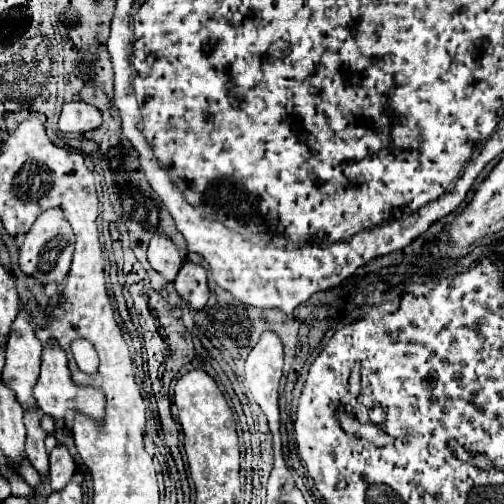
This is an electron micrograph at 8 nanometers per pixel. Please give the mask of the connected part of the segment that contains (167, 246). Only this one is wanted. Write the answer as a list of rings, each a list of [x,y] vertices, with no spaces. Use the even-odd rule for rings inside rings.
[[[154,235],[148,247],[148,261],[154,271],[158,271],[166,281],[174,281],[180,267],[182,259],[178,255],[176,245],[164,237],[164,235]]]

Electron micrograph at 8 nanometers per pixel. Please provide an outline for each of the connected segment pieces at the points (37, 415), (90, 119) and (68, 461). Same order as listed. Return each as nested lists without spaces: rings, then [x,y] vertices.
[[[26,411],[24,413],[24,425],[26,425],[26,455],[30,459],[30,463],[38,469],[40,475],[44,475],[48,471],[48,453],[44,449],[44,439],[46,439],[46,431],[40,427],[42,421],[42,413],[40,411]]]
[[[74,101],[74,103],[64,103],[58,129],[62,133],[84,133],[90,129],[96,129],[102,123],[102,113],[94,109],[88,103]]]
[[[58,445],[50,453],[50,487],[52,491],[64,489],[72,475],[76,473],[76,463],[66,447]]]

